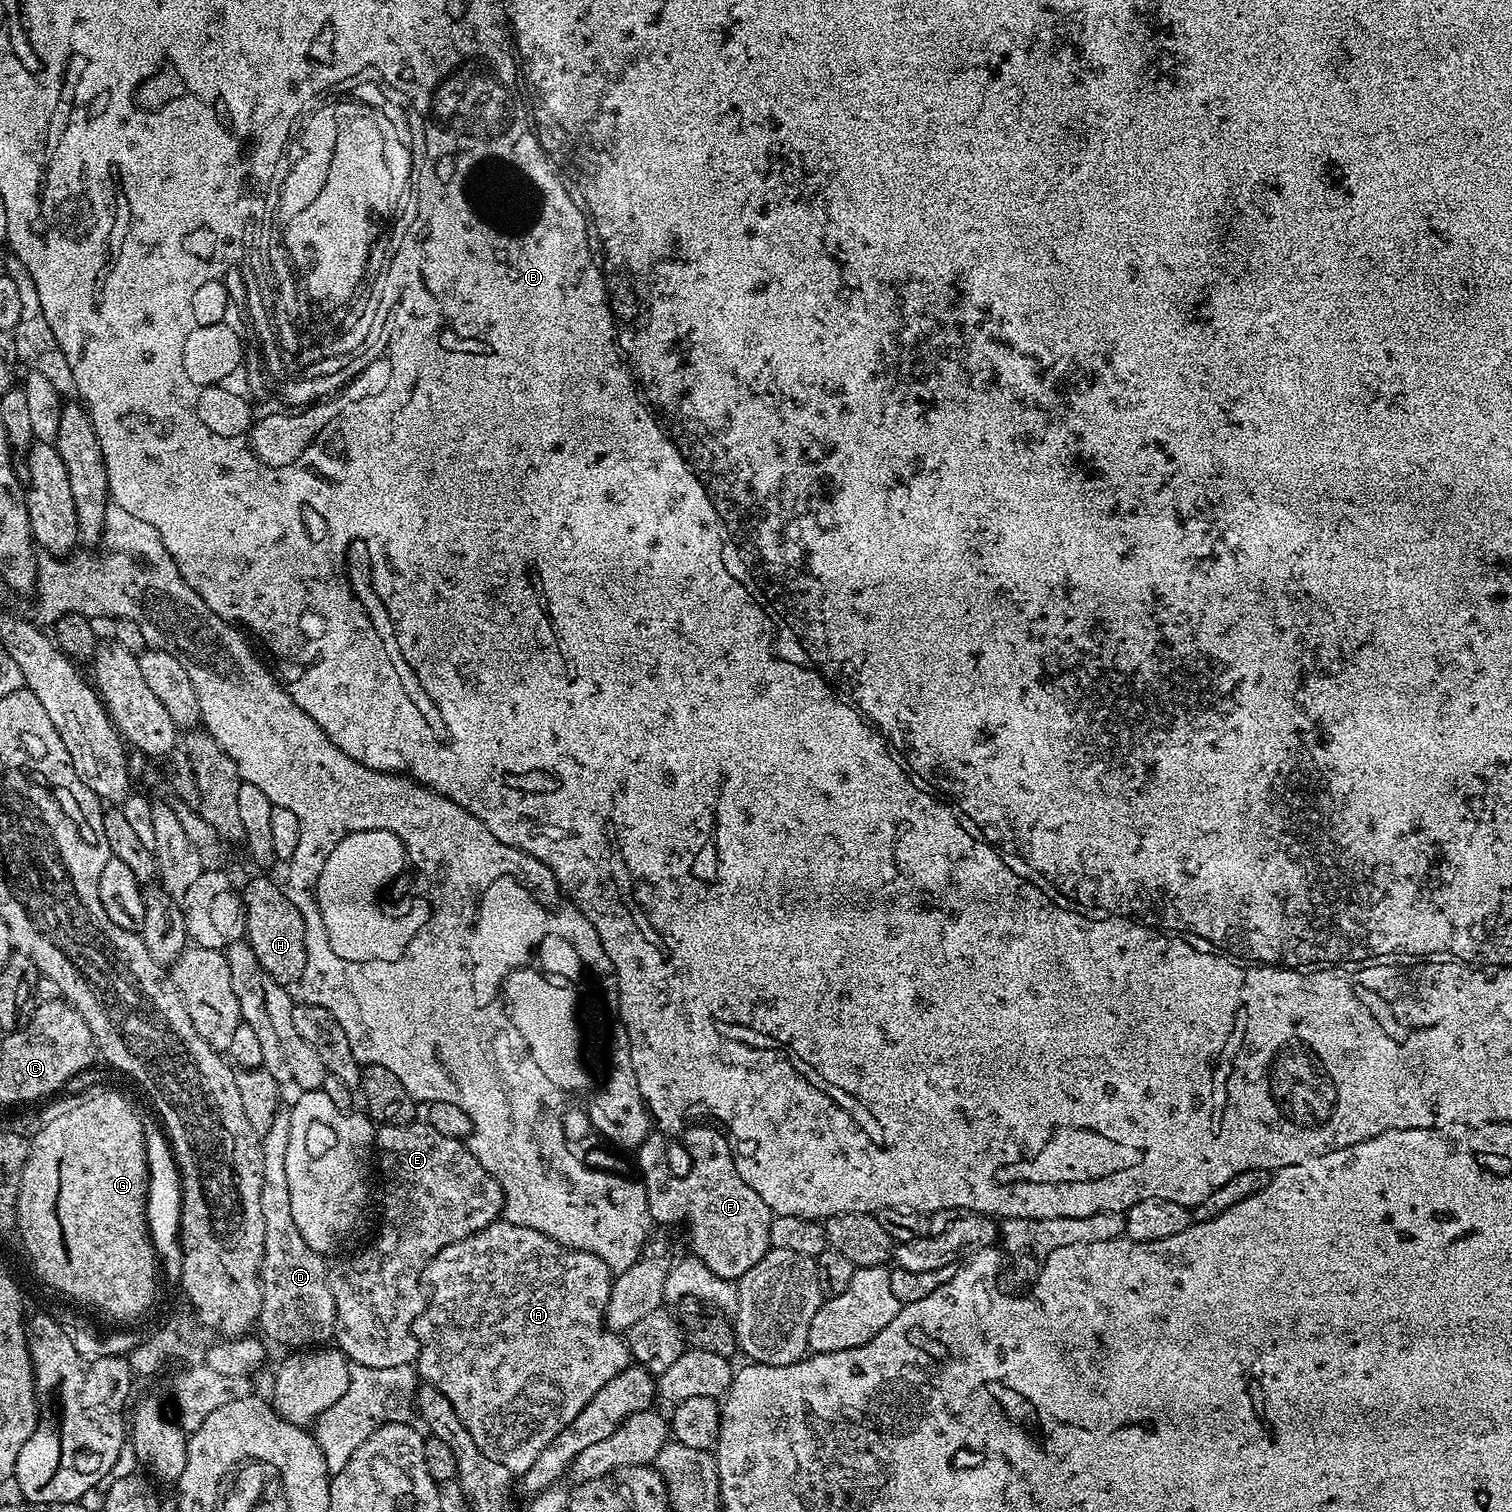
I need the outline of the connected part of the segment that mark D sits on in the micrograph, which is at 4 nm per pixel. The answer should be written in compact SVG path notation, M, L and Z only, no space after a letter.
M289 1111L276 1112L270 1130L261 1137L262 1148L262 1197L259 1199L263 1220L263 1261L260 1263L260 1306L257 1316L261 1333L275 1345L292 1350L312 1348L329 1343L338 1327L334 1296L328 1285L328 1264L325 1257L314 1252L298 1231L291 1213L290 1188L286 1179L286 1147L290 1138Z

